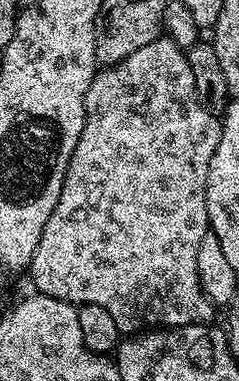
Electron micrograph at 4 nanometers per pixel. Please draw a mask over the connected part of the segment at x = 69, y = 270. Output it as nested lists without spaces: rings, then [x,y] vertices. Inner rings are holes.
[[[168,36],[156,38],[151,44],[143,44],[139,52],[131,52],[127,60],[98,69],[85,93],[83,132],[79,136],[79,144],[75,144],[71,164],[67,168],[67,176],[59,192],[59,204],[55,204],[55,212],[51,212],[51,220],[47,220],[43,228],[43,236],[39,236],[39,248],[35,248],[27,271],[28,277],[33,277],[32,289],[36,293],[46,294],[77,306],[99,304],[99,308],[107,308],[107,312],[111,312],[111,320],[115,320],[115,328],[119,328],[123,336],[132,336],[146,328],[200,326],[212,323],[215,307],[201,291],[197,261],[199,244],[203,244],[203,236],[210,233],[205,195],[207,172],[211,168],[211,156],[219,144],[220,135],[221,122],[218,115],[201,101],[196,92],[196,78],[186,58],[186,51],[180,50],[172,38]]]

